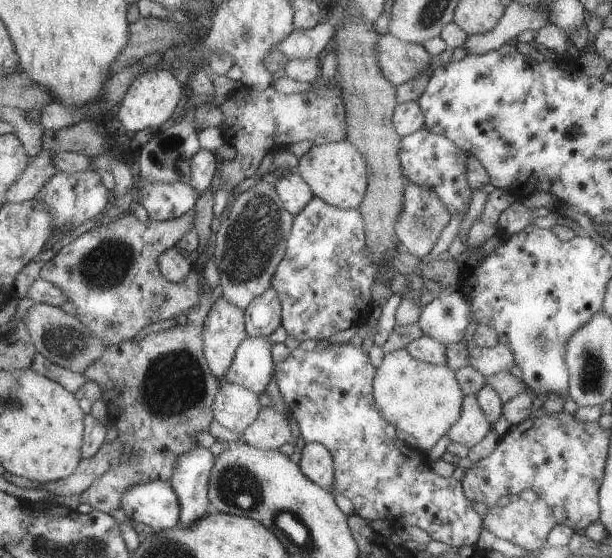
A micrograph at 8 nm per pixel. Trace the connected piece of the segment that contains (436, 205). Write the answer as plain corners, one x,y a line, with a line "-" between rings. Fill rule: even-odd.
408,183
404,190
403,210
395,222
397,240
413,256
421,259
433,250
441,231
449,224
450,217
449,210
443,206
441,198
435,196
432,190
425,190
421,186

